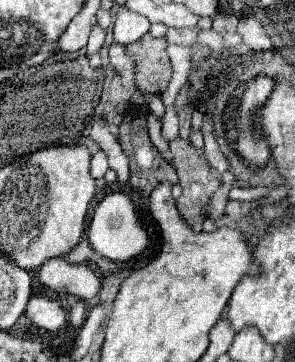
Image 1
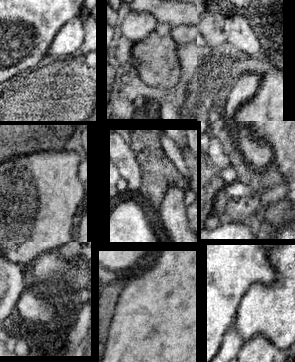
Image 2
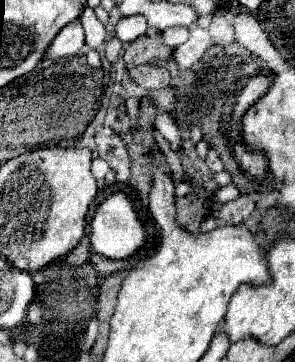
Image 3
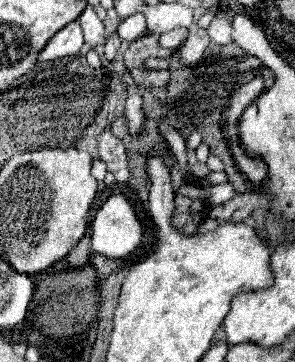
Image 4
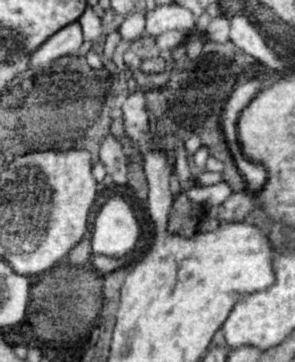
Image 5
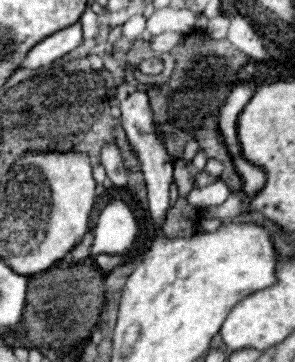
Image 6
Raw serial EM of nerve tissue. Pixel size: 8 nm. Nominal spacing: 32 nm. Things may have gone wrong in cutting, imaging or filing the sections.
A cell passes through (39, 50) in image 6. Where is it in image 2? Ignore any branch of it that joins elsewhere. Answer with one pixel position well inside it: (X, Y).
(65, 43)

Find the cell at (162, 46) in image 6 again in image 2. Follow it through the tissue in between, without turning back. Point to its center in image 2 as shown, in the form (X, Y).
(183, 34)

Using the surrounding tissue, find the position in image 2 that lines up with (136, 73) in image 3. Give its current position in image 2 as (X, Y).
(144, 71)

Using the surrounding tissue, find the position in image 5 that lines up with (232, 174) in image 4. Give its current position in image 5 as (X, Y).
(232, 174)

